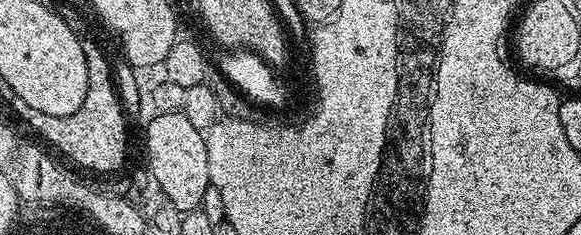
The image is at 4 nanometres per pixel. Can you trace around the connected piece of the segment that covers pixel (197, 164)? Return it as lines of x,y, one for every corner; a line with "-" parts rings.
182,111
164,113
150,123
145,124
146,159
153,176
164,189
164,194
181,213
197,211
203,206
206,191
211,190
210,174
208,173
208,149
203,132
188,121

